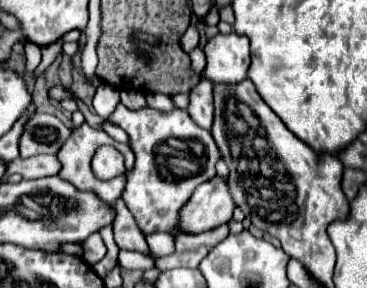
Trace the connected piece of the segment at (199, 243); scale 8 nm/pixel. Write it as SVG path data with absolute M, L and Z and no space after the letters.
M220 225L218 229L198 233L198 235L178 233L176 251L168 257L156 259L156 267L162 271L174 269L174 267L198 267L202 257L206 257L208 251L226 237L228 237L228 225Z

